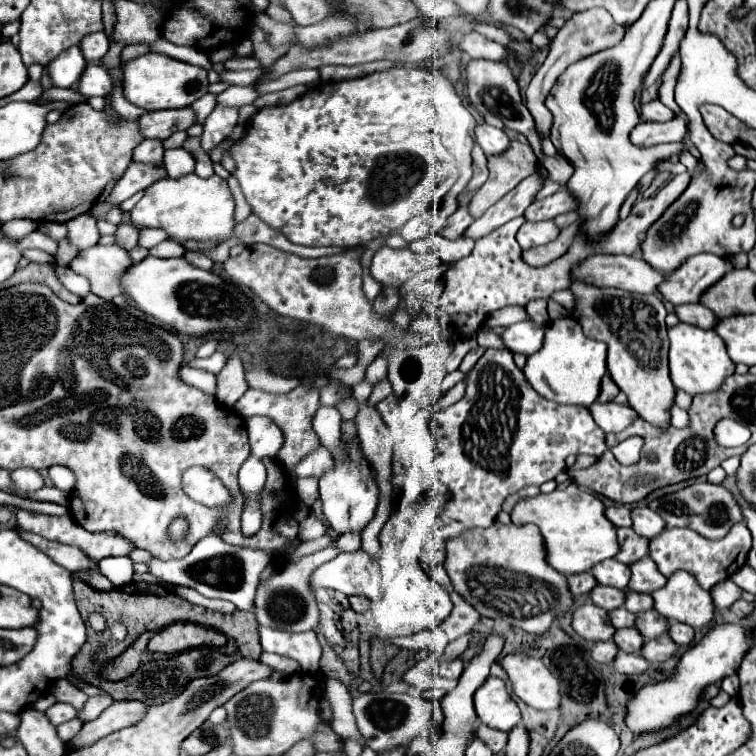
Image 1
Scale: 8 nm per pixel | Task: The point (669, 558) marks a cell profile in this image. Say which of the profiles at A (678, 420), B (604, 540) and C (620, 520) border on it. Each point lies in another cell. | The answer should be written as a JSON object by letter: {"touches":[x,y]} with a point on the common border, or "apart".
{"A":"apart","B":"apart","C":"apart"}

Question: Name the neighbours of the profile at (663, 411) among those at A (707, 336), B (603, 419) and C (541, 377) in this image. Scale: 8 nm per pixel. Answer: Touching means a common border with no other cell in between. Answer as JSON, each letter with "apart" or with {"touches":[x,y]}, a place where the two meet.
{"A":{"touches":[668,360]},"B":{"touches":[633,410]},"C":{"touches":[593,338]}}

